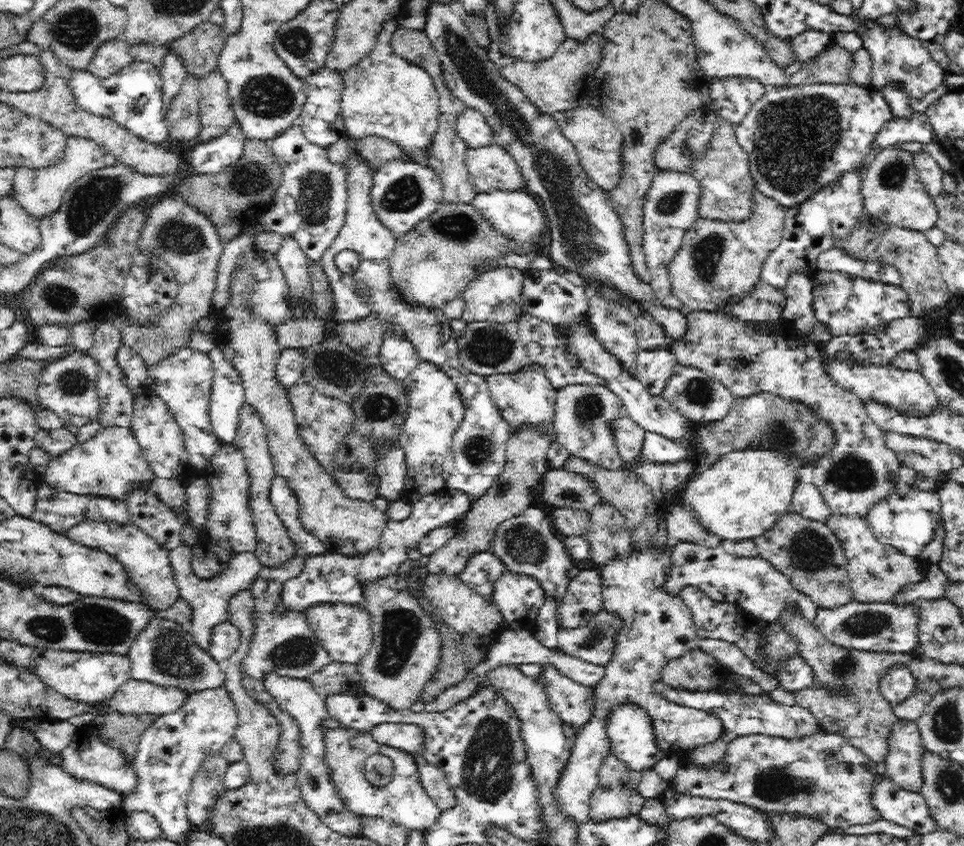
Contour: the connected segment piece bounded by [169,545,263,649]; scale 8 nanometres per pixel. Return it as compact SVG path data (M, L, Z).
M180 546L176 550L169 551L170 567L176 585L180 587L180 594L194 605L194 622L185 628L194 635L203 648L209 648L212 640L212 630L217 624L229 620L227 608L229 600L237 590L250 587L252 581L258 576L263 565L256 555L256 551L242 551L232 554L226 568L218 576L206 578L196 574L192 567L192 548Z

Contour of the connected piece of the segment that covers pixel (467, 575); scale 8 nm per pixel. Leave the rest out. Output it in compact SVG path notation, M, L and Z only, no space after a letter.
M494 551L480 552L470 560L460 577L480 598L496 605L494 584L506 571L510 571L510 565L504 557Z

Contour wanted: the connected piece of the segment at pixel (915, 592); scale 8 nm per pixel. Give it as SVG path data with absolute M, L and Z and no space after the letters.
M936 562L929 565L930 578L928 580L920 580L904 588L890 598L889 603L898 608L906 608L910 604L914 604L918 599L939 598L944 594L944 586L948 579L940 569L942 562Z

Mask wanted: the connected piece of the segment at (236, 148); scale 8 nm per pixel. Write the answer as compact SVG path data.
M238 120L232 123L218 138L202 141L192 154L192 164L198 172L220 172L237 162L247 146L248 138Z

